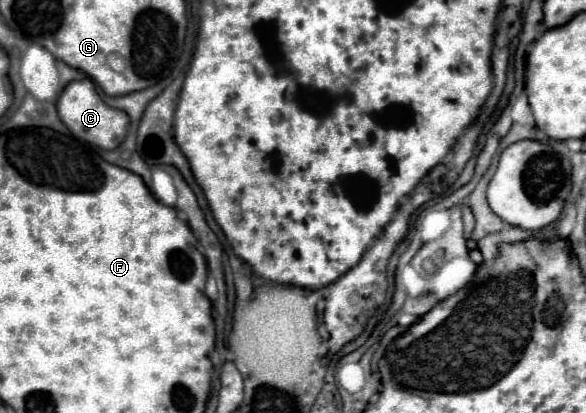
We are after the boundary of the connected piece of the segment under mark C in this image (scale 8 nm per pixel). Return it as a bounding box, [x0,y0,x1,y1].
[58,78,130,150]

